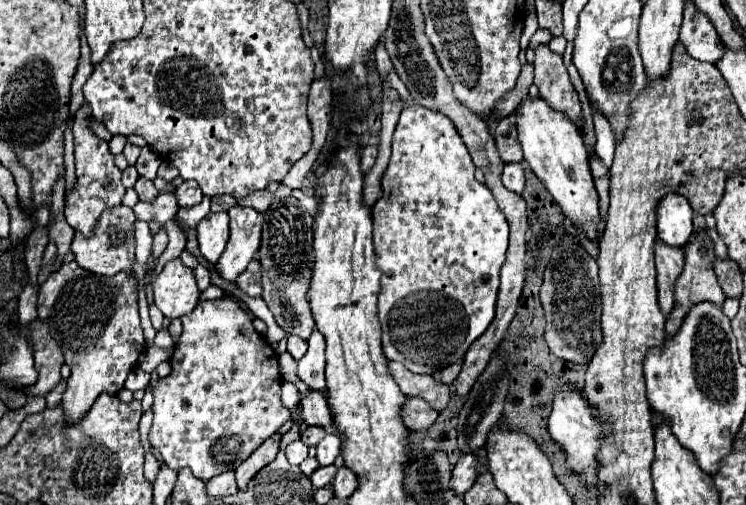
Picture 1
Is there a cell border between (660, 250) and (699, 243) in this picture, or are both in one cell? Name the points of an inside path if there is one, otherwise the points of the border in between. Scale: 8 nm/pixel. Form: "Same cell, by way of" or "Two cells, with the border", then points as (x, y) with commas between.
Two cells, with the border (671, 313), (674, 307), (674, 292), (676, 282), (677, 279), (680, 279), (681, 273), (685, 268), (685, 252), (683, 248)

